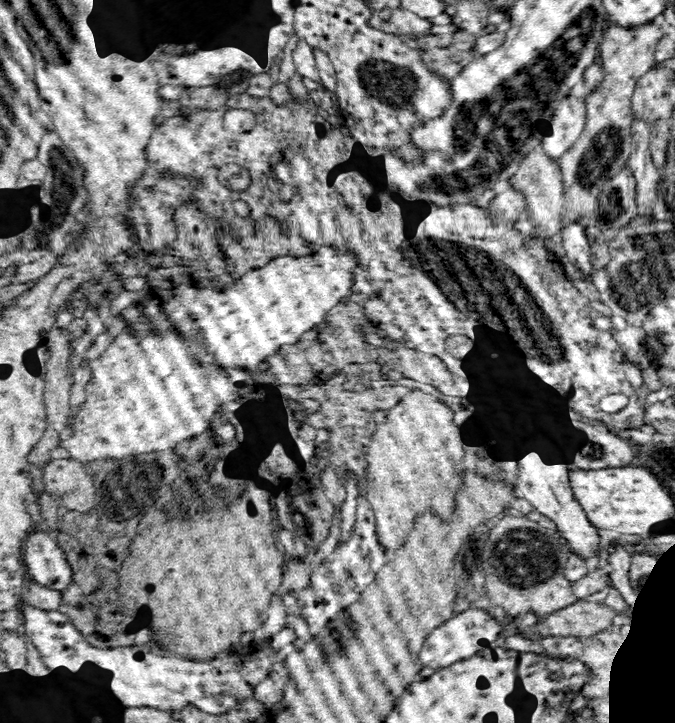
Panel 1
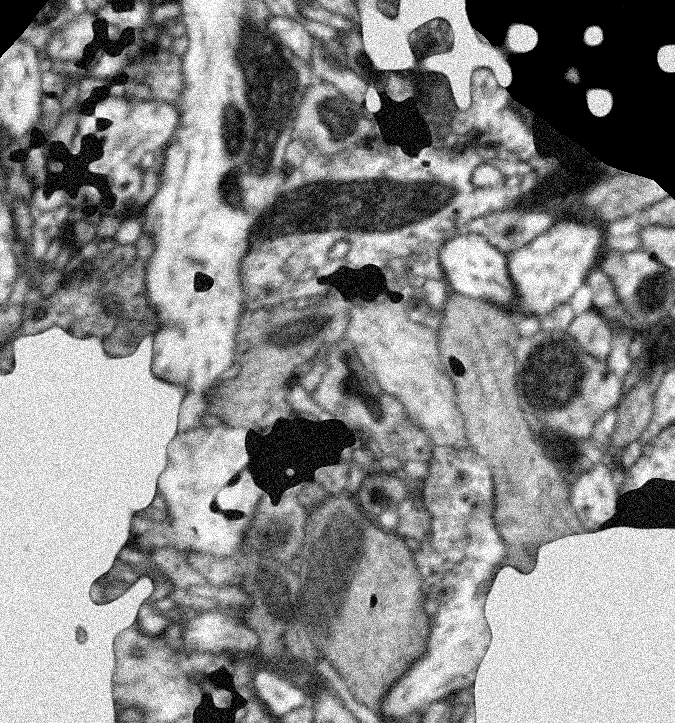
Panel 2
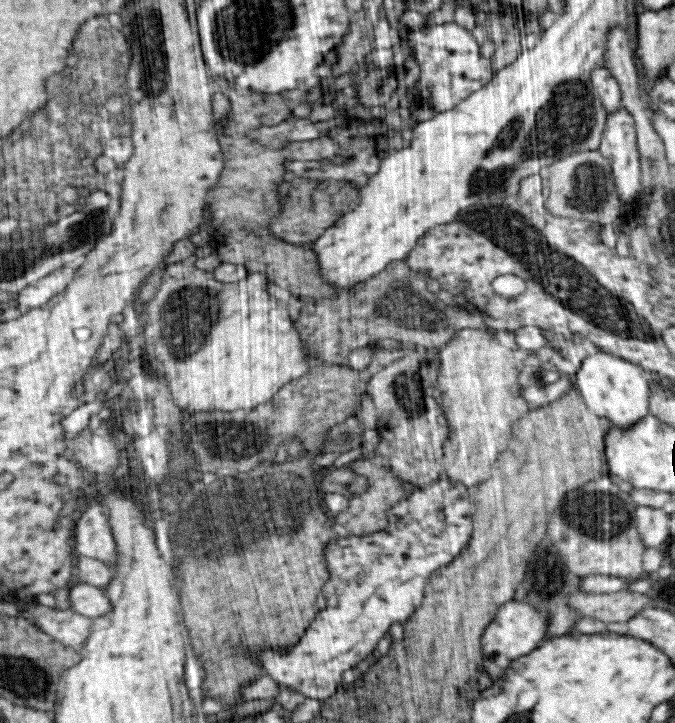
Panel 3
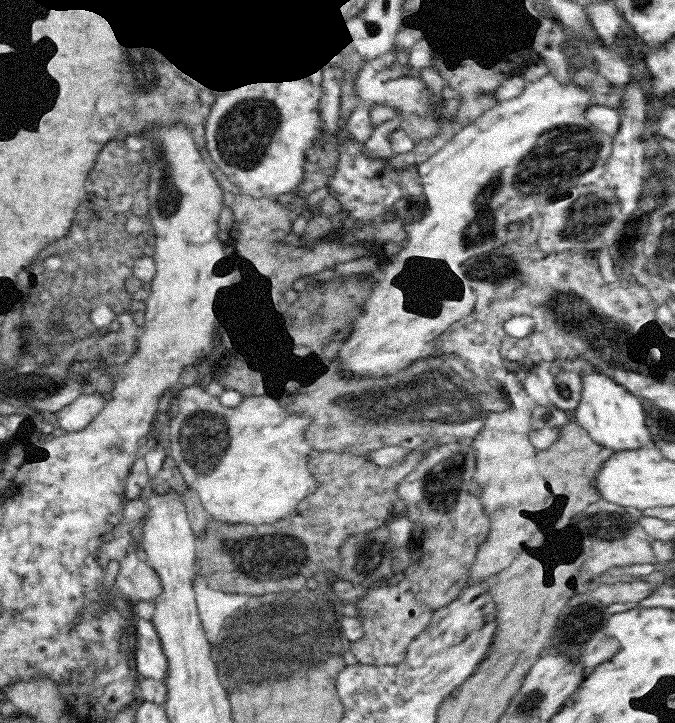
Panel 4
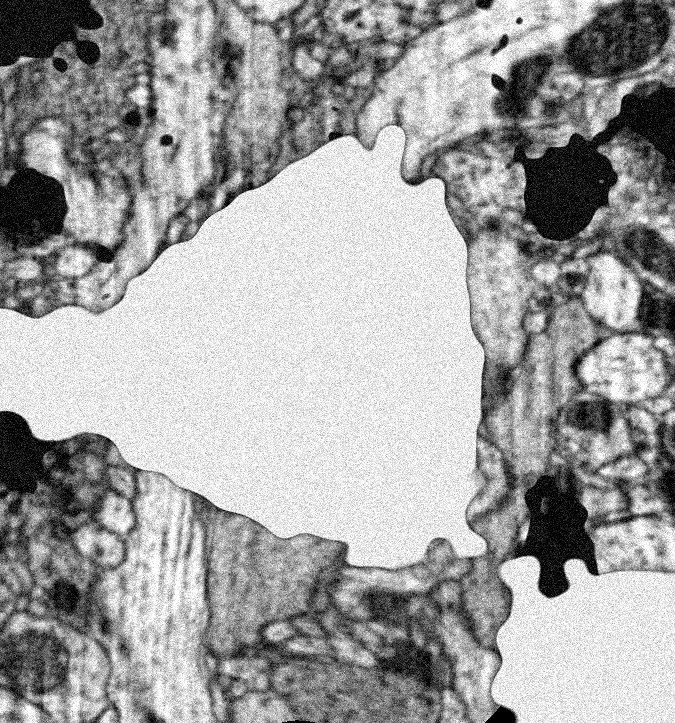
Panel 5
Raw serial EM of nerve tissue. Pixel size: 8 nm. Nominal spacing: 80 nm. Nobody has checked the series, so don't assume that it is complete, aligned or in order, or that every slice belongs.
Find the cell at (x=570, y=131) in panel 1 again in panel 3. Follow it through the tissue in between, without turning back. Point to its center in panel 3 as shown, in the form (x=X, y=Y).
(x=607, y=88)

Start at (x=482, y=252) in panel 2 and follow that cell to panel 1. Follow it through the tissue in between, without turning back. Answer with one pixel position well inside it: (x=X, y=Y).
(x=543, y=479)

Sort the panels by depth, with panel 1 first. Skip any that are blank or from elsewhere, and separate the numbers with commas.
1, 2, 3, 4, 5

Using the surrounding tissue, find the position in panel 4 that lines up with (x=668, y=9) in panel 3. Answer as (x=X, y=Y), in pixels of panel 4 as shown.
(x=672, y=50)

